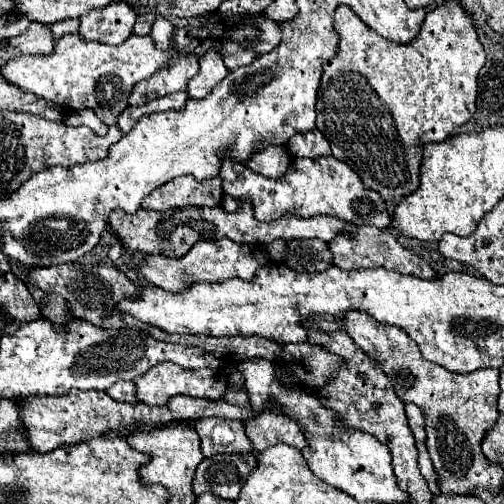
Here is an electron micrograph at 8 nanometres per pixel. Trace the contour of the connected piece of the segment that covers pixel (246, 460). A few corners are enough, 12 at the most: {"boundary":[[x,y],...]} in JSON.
{"boundary":[[255,453],[199,463],[193,491],[237,499]]}

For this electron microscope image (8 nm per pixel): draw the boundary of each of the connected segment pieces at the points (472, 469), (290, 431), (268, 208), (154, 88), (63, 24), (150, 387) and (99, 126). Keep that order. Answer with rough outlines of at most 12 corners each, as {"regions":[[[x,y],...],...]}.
{"regions":[[[355,311],[345,329],[423,411],[443,495],[503,491],[481,451],[497,369],[451,373],[401,327]],[[273,411],[245,421],[255,453],[281,441],[297,449],[307,443],[293,421]],[[333,155],[293,159],[281,179],[225,161],[223,191],[257,221],[331,215],[391,223],[381,195]],[[177,53],[173,63],[139,81],[129,95],[137,107],[185,91],[199,57]],[[61,21],[51,25],[53,37],[60,39],[77,33],[79,21]],[[157,363],[137,383],[145,405],[173,395],[219,401],[223,369],[183,369]],[[93,109],[73,111],[67,125],[85,125],[97,135],[107,133],[107,125]]]}

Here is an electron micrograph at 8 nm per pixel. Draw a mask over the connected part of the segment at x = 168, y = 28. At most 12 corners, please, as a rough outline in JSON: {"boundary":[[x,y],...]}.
{"boundary":[[157,17],[149,37],[161,51],[173,51],[175,27]]}

